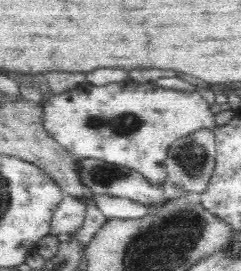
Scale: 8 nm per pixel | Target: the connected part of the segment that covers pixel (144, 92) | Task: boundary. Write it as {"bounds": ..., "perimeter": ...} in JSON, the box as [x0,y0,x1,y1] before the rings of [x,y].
{"bounds":[42,80,215,187],"perimeter":[[[122,80],[105,86],[85,83],[42,104],[43,126],[54,140],[78,159],[93,158],[120,165],[138,171],[150,183],[164,187],[167,182],[165,160],[168,158],[168,148],[175,140],[188,134],[201,129],[214,130],[215,115],[210,112],[210,107],[196,91],[168,90],[156,84],[136,84],[132,80]]]}

